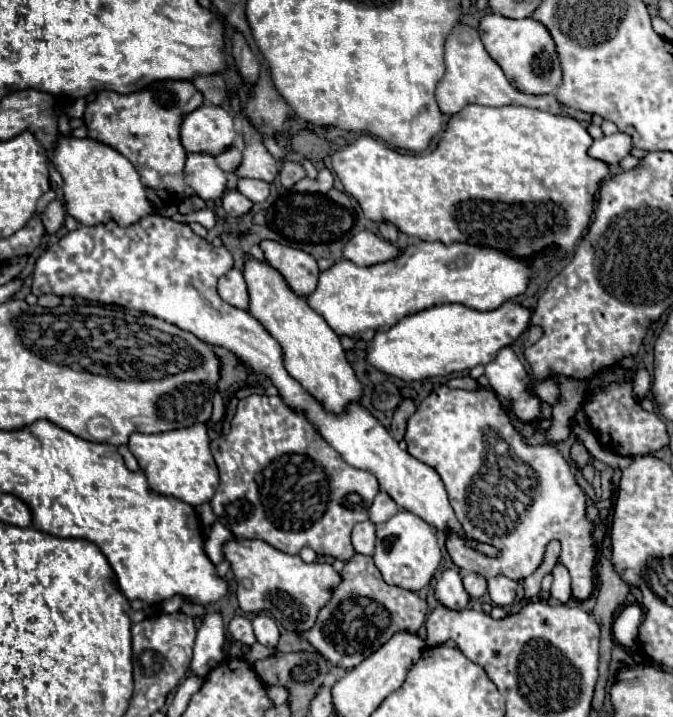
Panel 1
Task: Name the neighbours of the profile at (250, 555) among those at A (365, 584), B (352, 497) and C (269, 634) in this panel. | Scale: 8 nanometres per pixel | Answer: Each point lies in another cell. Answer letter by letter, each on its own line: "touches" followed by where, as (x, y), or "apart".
A: touches (324, 604)
B: touches (267, 544)
C: touches (264, 613)

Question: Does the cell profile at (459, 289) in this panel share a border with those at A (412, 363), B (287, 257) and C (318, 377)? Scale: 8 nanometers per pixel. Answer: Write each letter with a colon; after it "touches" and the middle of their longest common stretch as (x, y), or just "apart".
A: touches (440, 304)
B: touches (315, 287)
C: touches (321, 316)

